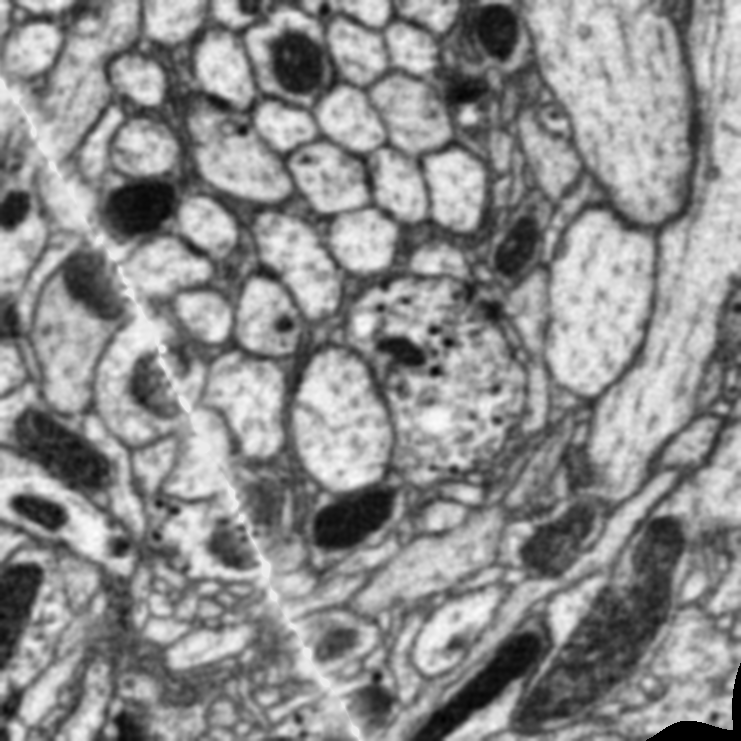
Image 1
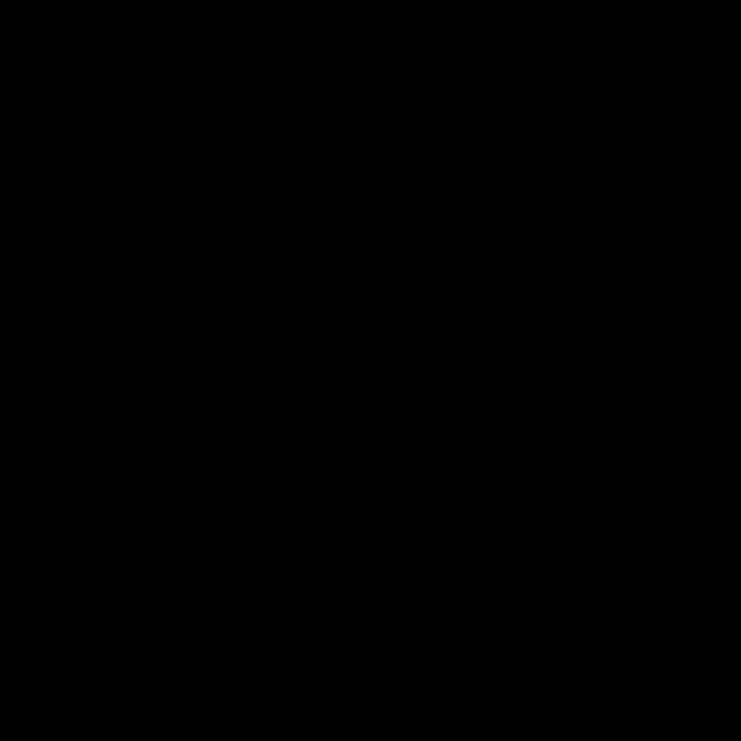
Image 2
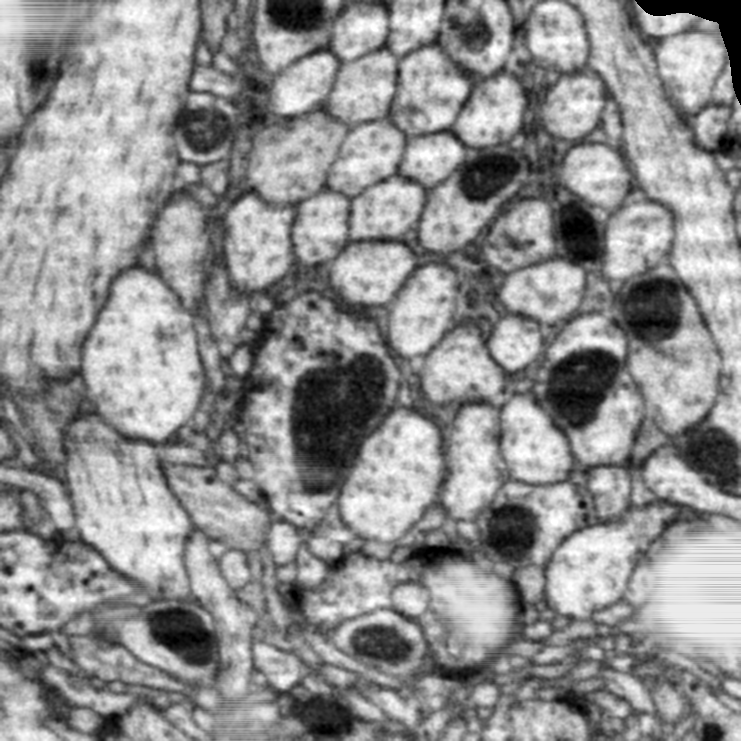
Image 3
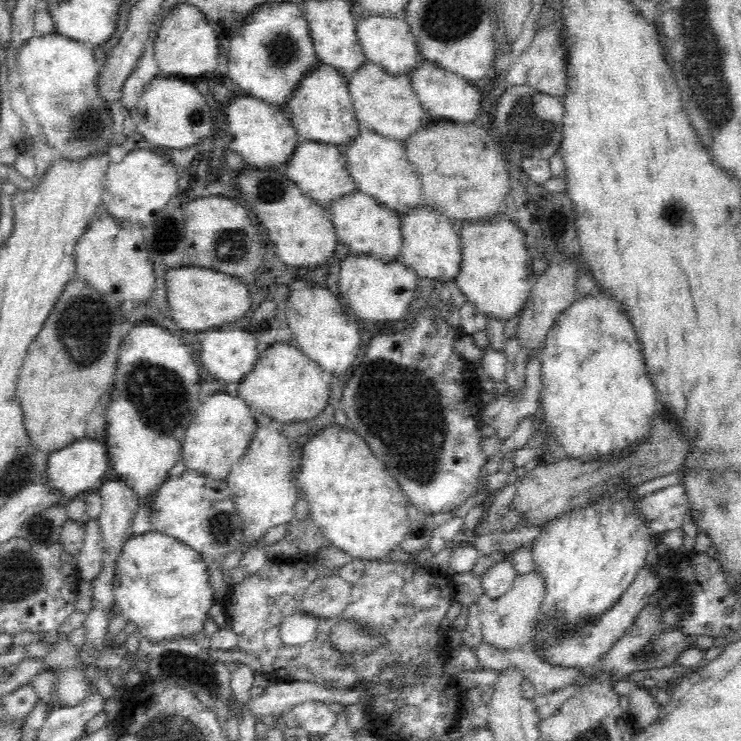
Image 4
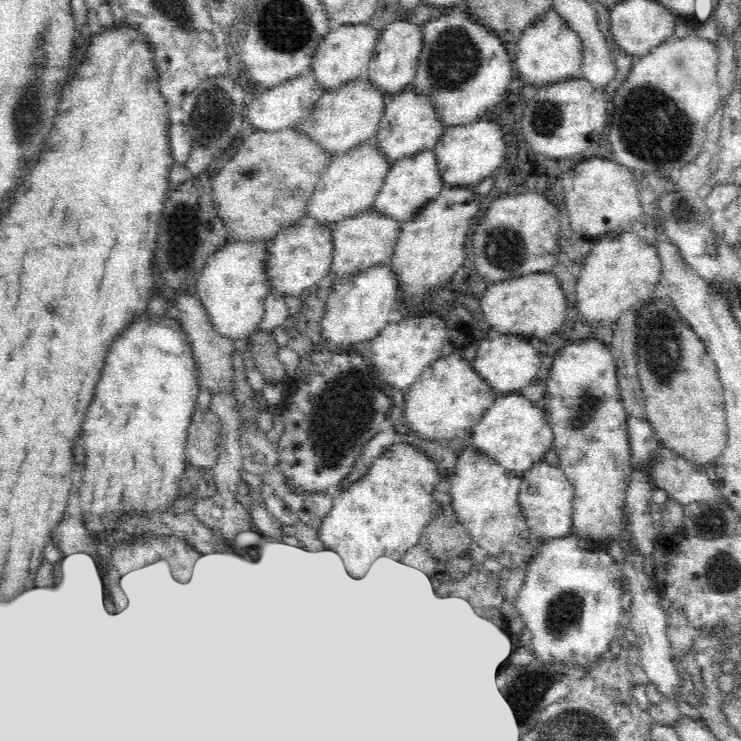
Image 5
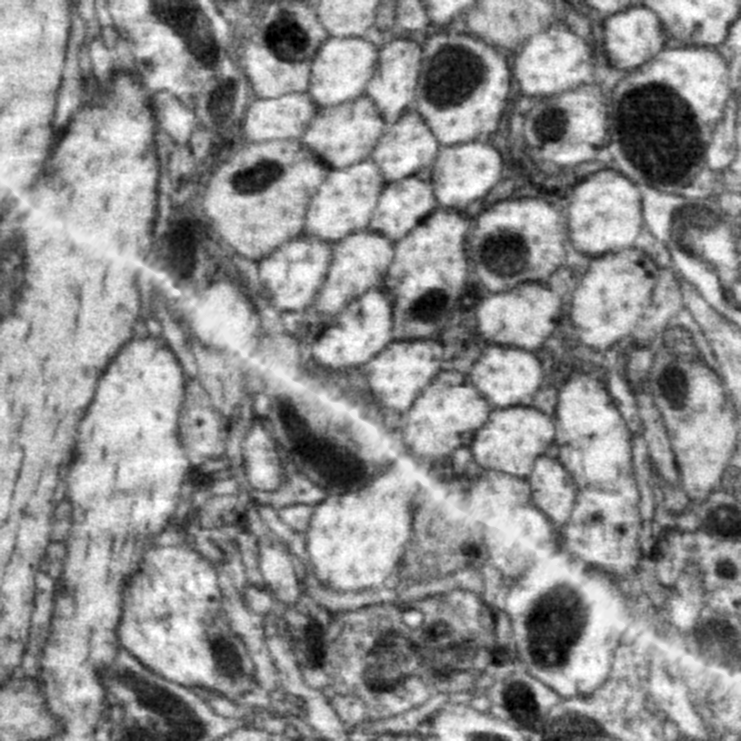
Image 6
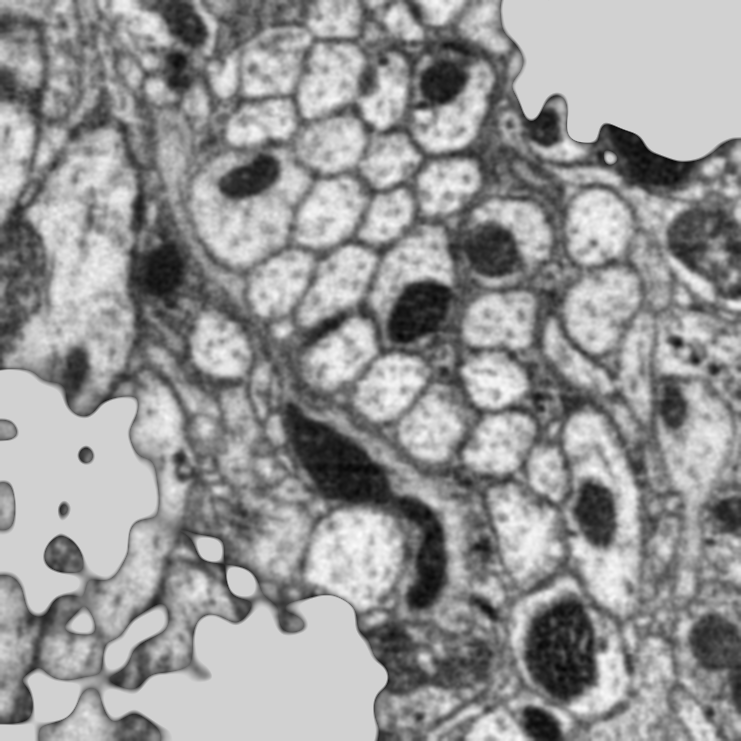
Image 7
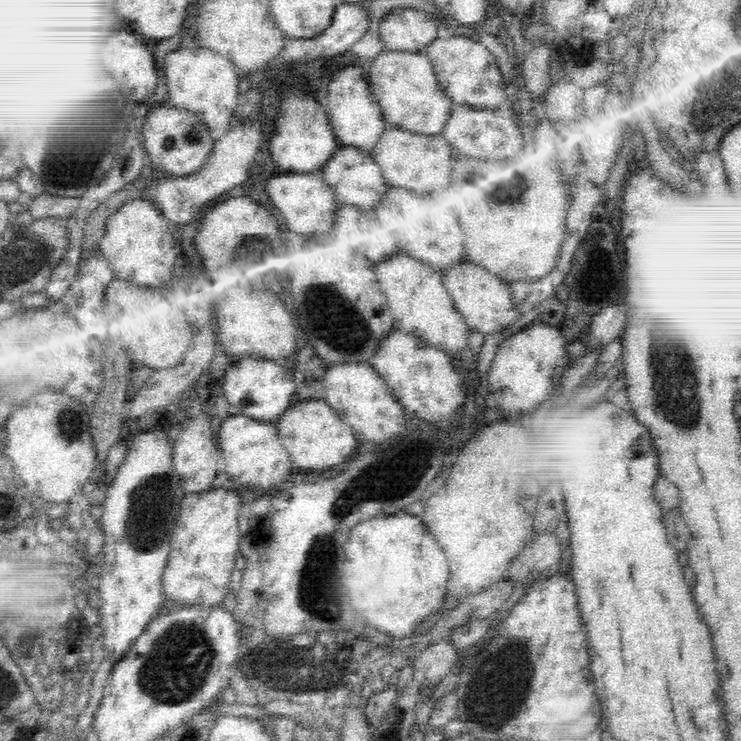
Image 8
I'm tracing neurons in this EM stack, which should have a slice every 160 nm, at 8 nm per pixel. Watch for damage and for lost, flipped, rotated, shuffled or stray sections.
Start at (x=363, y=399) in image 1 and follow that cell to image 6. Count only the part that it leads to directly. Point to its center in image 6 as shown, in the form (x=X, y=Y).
(x=354, y=541)

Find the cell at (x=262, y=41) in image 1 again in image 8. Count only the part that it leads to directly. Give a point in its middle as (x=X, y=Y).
(x=355, y=177)

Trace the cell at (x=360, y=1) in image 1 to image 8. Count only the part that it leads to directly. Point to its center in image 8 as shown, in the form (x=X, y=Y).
(x=411, y=97)

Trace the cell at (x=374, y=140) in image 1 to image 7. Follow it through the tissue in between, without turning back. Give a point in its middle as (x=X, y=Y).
(x=327, y=216)

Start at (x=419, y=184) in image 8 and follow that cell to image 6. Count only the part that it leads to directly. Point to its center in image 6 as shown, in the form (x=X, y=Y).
(x=339, y=137)

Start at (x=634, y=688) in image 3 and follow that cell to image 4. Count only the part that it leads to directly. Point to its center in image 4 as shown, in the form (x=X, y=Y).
(x=61, y=727)

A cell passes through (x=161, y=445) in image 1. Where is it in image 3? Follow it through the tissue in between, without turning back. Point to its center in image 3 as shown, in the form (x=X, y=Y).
(x=610, y=489)

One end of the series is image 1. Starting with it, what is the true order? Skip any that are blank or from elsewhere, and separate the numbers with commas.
1, 3, 4, 5, 6, 7, 8

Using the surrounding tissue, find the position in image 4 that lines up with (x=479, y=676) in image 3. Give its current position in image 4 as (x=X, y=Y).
(x=261, y=676)

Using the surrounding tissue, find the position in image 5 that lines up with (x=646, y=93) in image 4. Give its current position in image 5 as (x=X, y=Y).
(x=94, y=93)

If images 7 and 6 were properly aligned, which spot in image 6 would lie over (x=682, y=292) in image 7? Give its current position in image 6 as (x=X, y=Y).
(x=687, y=296)

